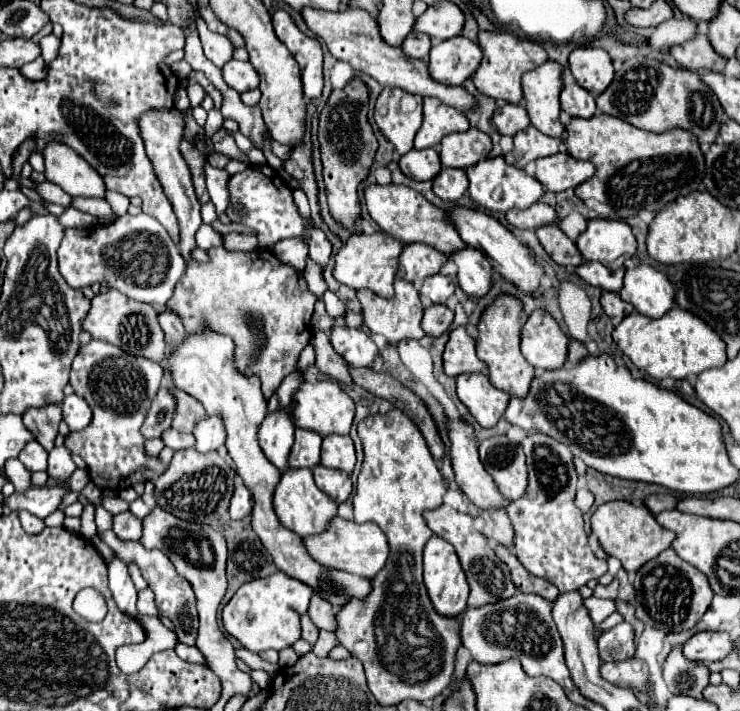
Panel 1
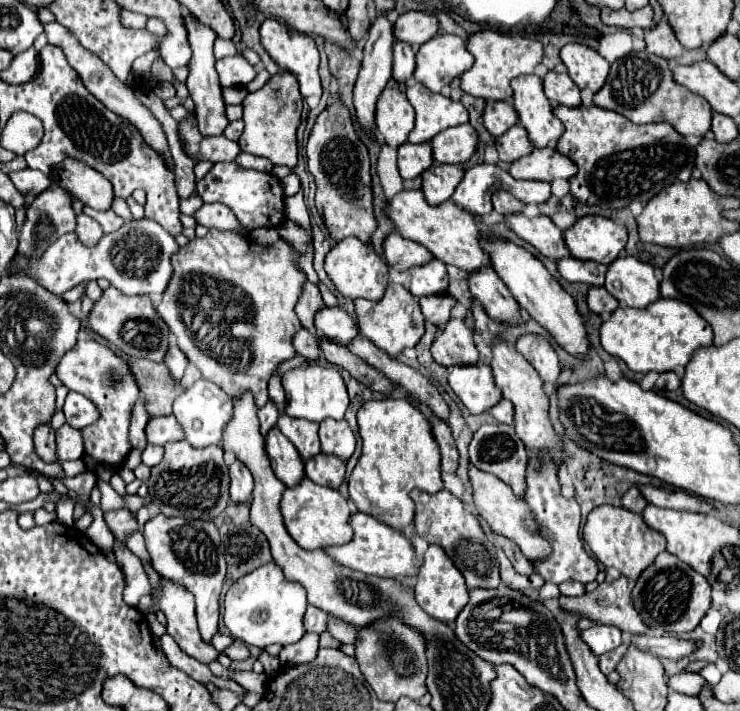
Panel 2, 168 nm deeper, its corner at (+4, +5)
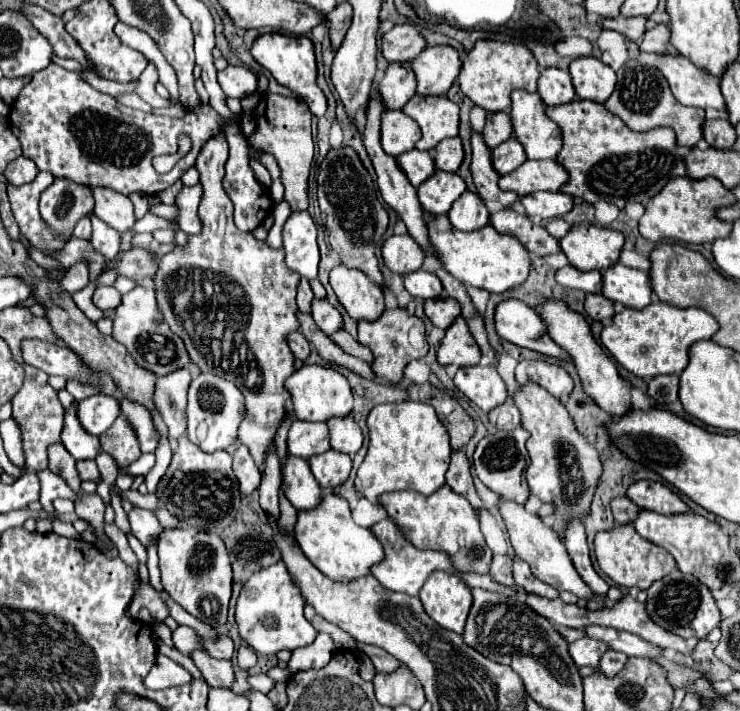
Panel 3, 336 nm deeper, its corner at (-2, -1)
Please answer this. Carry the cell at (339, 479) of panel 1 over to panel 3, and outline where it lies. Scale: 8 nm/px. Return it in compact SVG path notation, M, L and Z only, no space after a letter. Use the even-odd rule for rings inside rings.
M329 449L323 455L311 457L309 467L323 489L335 489L347 481L351 473L351 457Z

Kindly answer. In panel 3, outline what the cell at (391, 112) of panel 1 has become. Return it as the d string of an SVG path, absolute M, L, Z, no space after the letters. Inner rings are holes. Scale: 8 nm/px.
M389 109L381 117L381 145L385 153L397 157L415 147L421 131L417 123L403 111Z

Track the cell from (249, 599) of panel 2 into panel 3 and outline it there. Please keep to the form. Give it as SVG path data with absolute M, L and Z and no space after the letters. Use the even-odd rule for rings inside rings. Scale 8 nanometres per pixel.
M283 561L251 575L251 579L241 587L241 593L237 597L235 607L235 621L239 627L241 639L257 653L269 655L277 653L281 649L297 649L311 645L315 641L317 631L303 615L305 601L301 597L301 591L291 581L291 575L287 573L287 567Z

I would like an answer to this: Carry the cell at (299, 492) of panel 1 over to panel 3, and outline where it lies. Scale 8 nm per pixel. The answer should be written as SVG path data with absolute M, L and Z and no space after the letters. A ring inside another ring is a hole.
M335 493L323 495L317 507L301 509L297 513L295 541L305 557L331 579L355 579L359 575L367 575L369 567L383 559L381 543L375 539L375 535L371 535L369 529L359 527L351 519L349 503Z

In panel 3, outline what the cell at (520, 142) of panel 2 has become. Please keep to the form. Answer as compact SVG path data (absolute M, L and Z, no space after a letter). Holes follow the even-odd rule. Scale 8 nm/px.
M511 137L509 141L497 145L497 147L491 151L491 155L493 155L493 165L495 165L495 169L497 169L501 175L515 171L521 163L527 161L525 151L523 151L521 143L515 141L515 137Z

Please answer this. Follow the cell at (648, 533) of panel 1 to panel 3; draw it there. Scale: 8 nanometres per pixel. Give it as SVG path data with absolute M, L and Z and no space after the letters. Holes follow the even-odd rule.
M615 525L609 531L599 531L595 535L595 555L601 571L613 579L613 583L621 587L637 587L647 589L655 579L671 573L675 569L675 559L663 551L663 547L653 545L651 541L643 539L633 525Z

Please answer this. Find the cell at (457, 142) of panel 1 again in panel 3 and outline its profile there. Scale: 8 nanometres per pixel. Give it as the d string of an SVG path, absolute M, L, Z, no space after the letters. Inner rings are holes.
M451 137L445 139L443 143L439 143L439 147L435 147L435 163L437 169L443 171L457 171L463 163L463 143L461 137Z

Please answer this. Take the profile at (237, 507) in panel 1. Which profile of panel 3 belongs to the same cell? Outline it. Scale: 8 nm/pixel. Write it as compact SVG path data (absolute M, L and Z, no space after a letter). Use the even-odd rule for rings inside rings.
M243 445L233 455L233 473L239 479L239 491L245 497L249 497L261 483L259 469L257 469L255 461L251 459L247 447L243 447Z

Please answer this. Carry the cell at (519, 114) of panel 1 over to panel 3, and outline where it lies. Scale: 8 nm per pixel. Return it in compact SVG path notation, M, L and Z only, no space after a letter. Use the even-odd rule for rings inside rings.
M505 111L499 113L487 113L487 125L483 129L483 139L485 143L493 149L499 143L511 139L513 135L513 125L511 125L511 117Z

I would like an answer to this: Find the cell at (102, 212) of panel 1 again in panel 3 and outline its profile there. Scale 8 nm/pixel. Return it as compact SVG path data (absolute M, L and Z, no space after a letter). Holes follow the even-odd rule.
M91 217L93 221L93 235L91 235L91 243L93 247L107 259L113 259L119 253L121 247L121 233L115 231L113 227L109 227L107 223L103 223L99 217Z

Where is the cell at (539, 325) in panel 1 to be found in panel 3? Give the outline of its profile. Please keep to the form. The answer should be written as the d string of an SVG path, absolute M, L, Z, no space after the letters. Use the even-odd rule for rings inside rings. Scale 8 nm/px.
M541 359L519 361L515 377L517 377L517 383L525 383L527 379L539 383L543 389L547 389L557 399L565 399L573 391L571 375L561 365L547 363Z

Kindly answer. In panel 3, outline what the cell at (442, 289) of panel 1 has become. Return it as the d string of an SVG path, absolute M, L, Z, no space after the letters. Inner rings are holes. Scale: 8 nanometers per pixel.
M415 271L405 275L405 289L419 299L435 299L443 293L443 285L437 275L427 271Z

